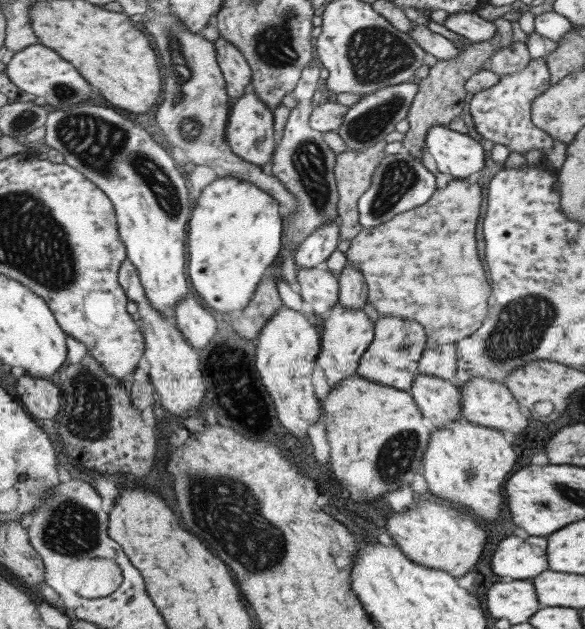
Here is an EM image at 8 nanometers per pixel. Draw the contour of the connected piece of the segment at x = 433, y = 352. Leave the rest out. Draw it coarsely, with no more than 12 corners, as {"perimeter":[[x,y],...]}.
{"perimeter":[[456,344],[424,348],[417,372],[451,380]]}

